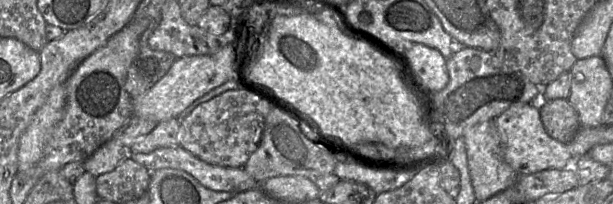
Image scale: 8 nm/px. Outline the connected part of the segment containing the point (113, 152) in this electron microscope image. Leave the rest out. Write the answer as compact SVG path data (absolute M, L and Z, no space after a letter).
M110 139L83 162L85 171L94 177L110 172L128 157L127 150L129 156L130 149Z

